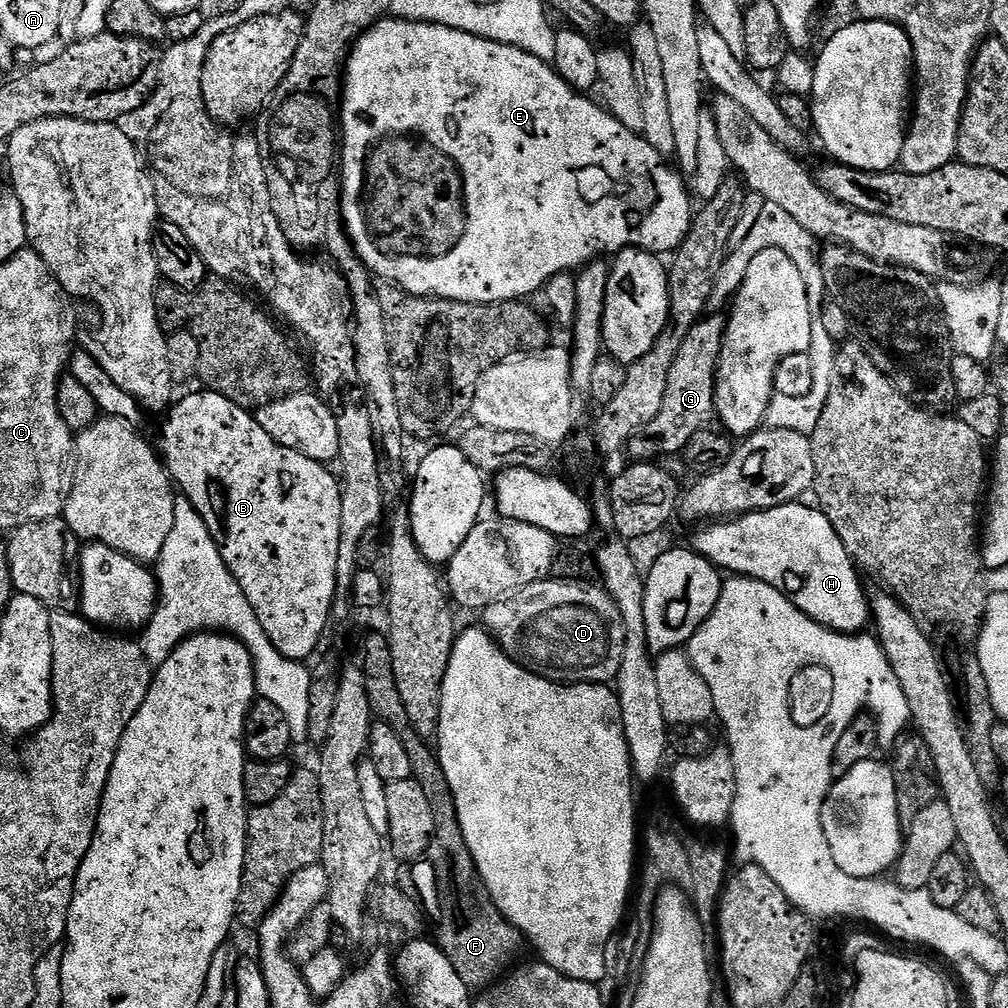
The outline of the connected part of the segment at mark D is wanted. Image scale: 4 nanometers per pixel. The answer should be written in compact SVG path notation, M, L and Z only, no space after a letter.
M545 578L526 586L522 590L509 594L505 600L494 602L491 606L483 609L482 621L489 637L495 640L496 645L511 658L518 666L525 668L527 672L532 672L536 676L541 676L547 680L553 680L556 684L606 684L611 685L615 681L618 670L622 666L622 654L626 650L626 626L622 622L622 614L610 598L610 594L604 591L603 587L592 585L592 582L573 582L570 580L558 580L555 578Z

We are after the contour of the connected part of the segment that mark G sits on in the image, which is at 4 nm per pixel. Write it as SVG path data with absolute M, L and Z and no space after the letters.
M708 314L686 334L674 367L670 369L670 382L666 386L666 398L658 418L650 422L634 438L630 438L626 452L636 462L656 462L659 456L683 453L686 442L698 434L698 430L709 427L716 416L716 367L724 341L726 320L720 314Z

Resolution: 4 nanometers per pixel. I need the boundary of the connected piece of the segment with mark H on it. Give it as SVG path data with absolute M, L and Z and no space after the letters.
M793 502L765 508L762 512L747 512L744 516L729 518L723 522L708 522L696 532L690 541L691 547L699 556L704 556L717 568L740 578L761 580L774 590L784 593L789 602L802 614L806 614L823 628L831 632L860 634L865 631L864 623L870 620L870 600L864 597L864 588L860 585L861 573L852 563L850 554L838 538L830 518L819 507Z

